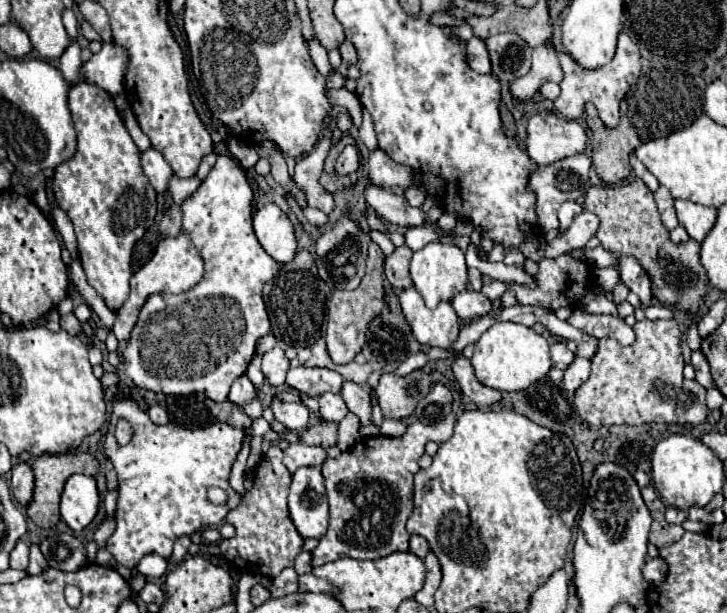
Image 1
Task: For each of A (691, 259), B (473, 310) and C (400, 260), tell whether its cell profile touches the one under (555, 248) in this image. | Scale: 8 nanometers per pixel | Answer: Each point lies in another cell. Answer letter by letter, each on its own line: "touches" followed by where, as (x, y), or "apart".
A: touches (596, 217)
B: apart
C: apart

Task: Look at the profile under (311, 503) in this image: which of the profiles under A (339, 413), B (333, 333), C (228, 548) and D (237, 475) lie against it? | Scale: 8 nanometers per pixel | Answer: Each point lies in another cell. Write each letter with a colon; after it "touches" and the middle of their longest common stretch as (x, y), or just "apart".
A: apart
B: apart
C: touches (288, 510)
D: apart

